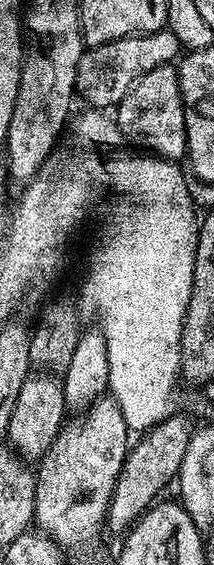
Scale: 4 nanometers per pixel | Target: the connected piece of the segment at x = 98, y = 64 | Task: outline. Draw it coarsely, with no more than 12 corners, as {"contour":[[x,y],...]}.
{"contour":[[140,32],[95,48],[76,66],[75,93],[117,109],[148,70],[174,64],[176,34]]}

